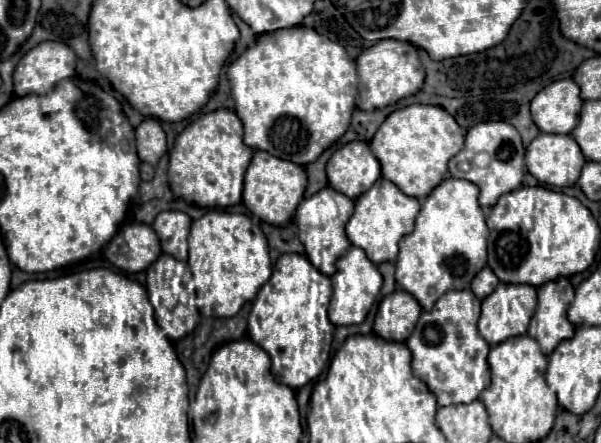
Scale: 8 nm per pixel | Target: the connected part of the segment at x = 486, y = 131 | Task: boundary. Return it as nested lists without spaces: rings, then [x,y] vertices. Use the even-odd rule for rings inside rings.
[[[481,122],[481,124],[475,124],[467,132],[463,150],[451,158],[449,174],[453,178],[465,178],[465,180],[473,182],[481,190],[479,204],[483,208],[495,206],[499,196],[517,190],[521,186],[521,182],[523,182],[525,148],[521,144],[519,132],[511,124],[503,124],[503,122]],[[485,160],[487,160],[487,164],[479,166],[479,162],[485,162]]]

